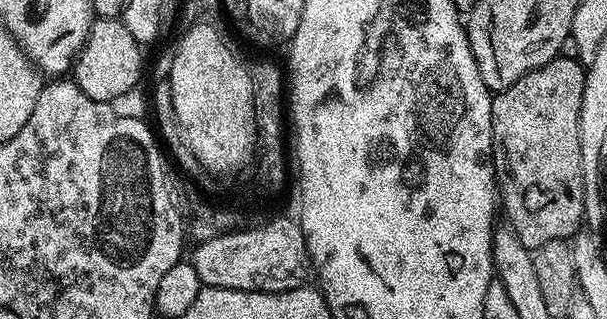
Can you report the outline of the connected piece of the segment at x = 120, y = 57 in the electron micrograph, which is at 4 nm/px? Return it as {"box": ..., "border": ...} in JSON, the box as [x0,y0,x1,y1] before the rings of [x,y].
{"box":[72,20,143,104],"border":[[[99,20],[91,26],[86,46],[82,48],[72,68],[73,82],[96,102],[109,104],[116,97],[120,97],[120,93],[126,93],[128,89],[137,87],[143,82],[142,51],[143,48],[131,37],[123,22]]]}

